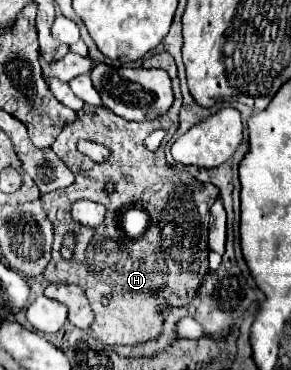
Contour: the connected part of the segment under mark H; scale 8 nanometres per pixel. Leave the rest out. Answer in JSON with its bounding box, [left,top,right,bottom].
[43,52,219,346]

